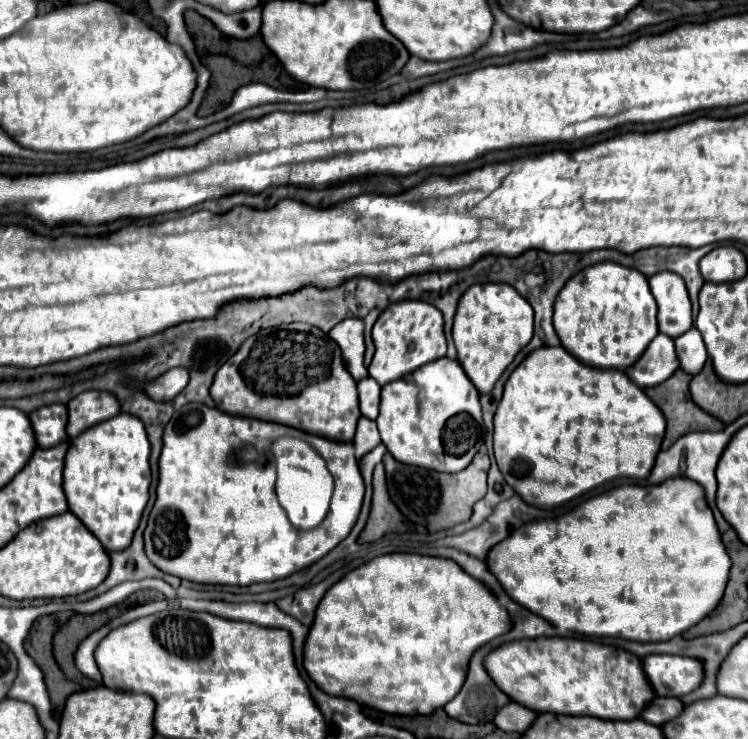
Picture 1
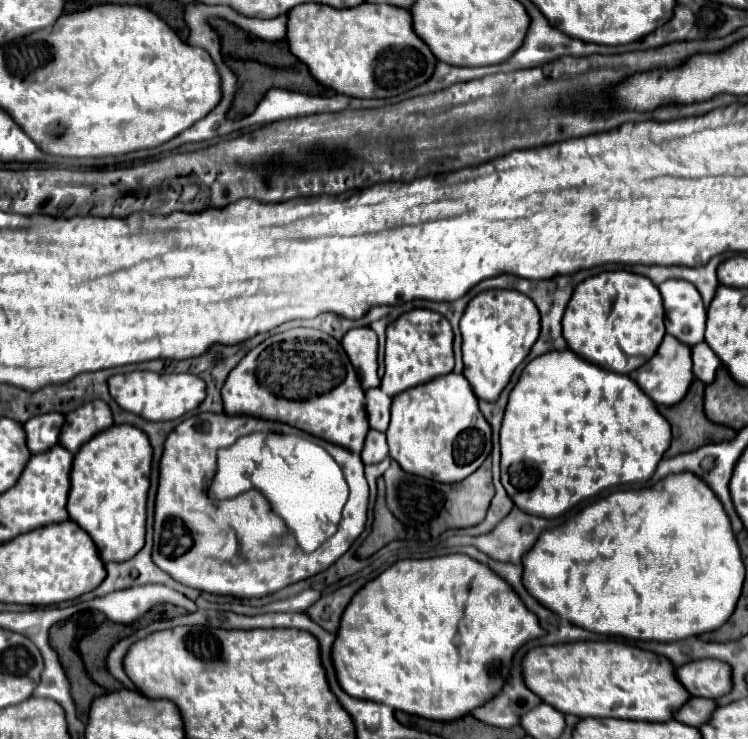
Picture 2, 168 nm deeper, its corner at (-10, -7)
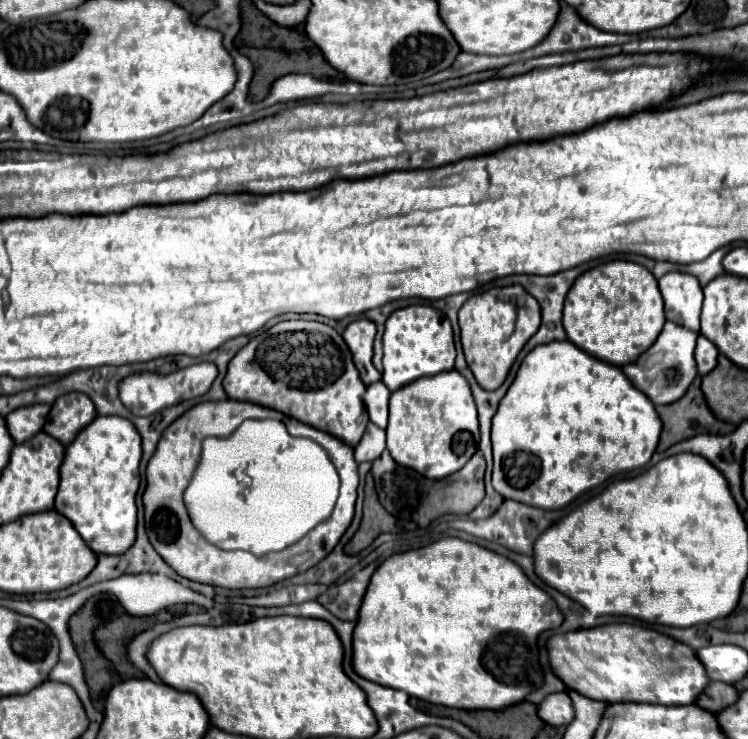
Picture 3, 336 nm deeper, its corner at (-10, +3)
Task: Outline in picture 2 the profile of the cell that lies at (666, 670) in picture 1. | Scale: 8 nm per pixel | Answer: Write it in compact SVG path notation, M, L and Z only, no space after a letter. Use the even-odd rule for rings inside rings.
M698 659L676 669L680 683L692 697L720 699L732 689L732 667L718 659Z

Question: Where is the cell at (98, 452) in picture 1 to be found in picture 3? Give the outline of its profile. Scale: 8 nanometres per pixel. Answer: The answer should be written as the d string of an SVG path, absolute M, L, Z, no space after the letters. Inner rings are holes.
M98 415L66 447L60 467L56 509L72 521L84 543L94 553L120 555L136 541L136 493L140 487L142 441L136 427L116 415Z

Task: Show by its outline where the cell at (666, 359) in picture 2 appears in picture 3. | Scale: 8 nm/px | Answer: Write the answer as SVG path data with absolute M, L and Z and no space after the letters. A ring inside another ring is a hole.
M666 321L656 343L648 351L644 351L634 363L624 365L622 371L642 393L648 395L648 399L654 405L674 403L686 393L692 379L696 377L696 361L694 361L696 337L698 337L698 333L684 329L680 325L674 325L672 321Z

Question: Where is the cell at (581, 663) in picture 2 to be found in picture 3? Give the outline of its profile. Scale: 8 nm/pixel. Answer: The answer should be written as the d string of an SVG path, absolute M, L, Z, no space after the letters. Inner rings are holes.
M610 623L592 629L578 629L568 633L558 633L550 637L552 645L548 645L548 653L556 649L556 669L560 673L560 681L566 689L576 691L588 699L604 701L604 703L652 703L652 705L688 705L694 703L698 693L708 685L708 677L704 667L700 665L696 653L652 629L644 629L630 623Z

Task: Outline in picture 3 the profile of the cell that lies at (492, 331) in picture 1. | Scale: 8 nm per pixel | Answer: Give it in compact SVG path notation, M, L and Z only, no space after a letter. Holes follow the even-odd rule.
M520 285L492 287L484 293L472 295L460 307L458 323L460 323L462 347L464 347L464 355L470 371L474 373L482 389L494 391L504 383L512 363L516 361L526 341L538 331L540 305Z

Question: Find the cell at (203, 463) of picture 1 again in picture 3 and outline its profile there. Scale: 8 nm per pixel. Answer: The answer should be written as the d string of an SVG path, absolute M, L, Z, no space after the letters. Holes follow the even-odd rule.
M206 401L198 403L190 411L186 411L182 417L178 417L172 425L166 427L162 433L158 447L154 451L154 457L148 463L146 469L146 491L144 491L144 509L146 509L146 531L152 547L156 553L172 567L176 569L178 575L198 581L198 583L208 583L216 587L226 587L226 589L254 589L254 587L268 587L278 581L284 581L288 577L294 577L298 573L308 571L310 567L318 565L340 541L348 525L352 523L354 515L354 501L356 501L356 489L358 489L358 463L354 459L354 449L348 447L344 441L326 435L324 431L318 431L310 425L304 425L296 419L286 417L280 411L254 405L254 403L242 403L242 401ZM246 419L280 419L288 425L292 435L304 435L312 437L316 443L320 443L332 463L338 469L340 479L346 479L346 485L342 485L342 511L336 511L330 515L330 519L322 525L318 525L312 533L310 539L304 539L280 553L268 553L264 557L256 557L246 551L222 551L220 547L212 545L210 541L204 541L200 537L200 531L192 525L192 519L188 517L186 505L184 505L184 489L188 487L188 481L192 481L192 473L196 471L196 465L200 461L200 449L202 441L206 437L228 437L242 421Z

